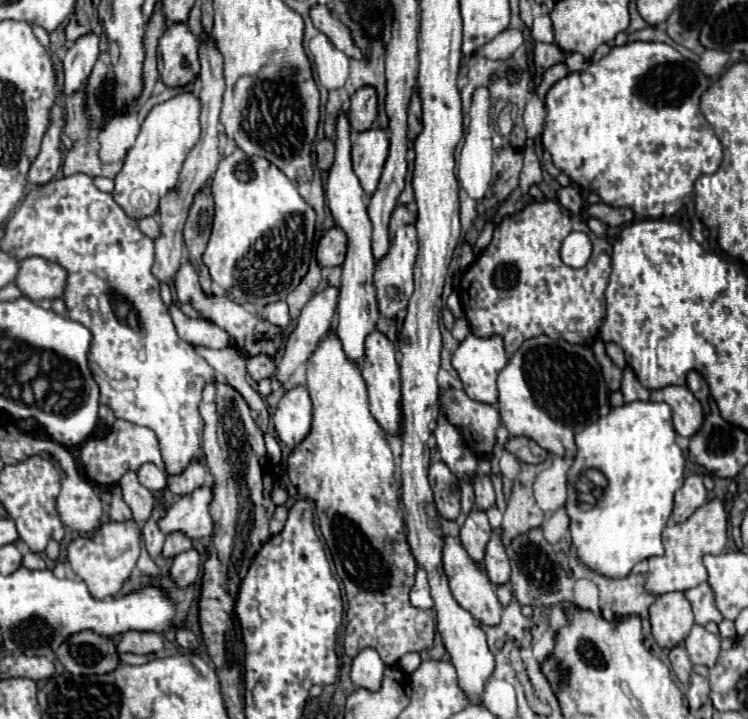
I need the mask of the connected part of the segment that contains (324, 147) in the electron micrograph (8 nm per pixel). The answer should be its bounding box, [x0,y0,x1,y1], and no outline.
[315,138,335,170]

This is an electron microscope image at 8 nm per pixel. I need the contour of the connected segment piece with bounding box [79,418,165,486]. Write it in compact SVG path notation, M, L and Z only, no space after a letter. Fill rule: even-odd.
M115 420L111 426L111 432L105 438L89 438L83 448L81 448L81 464L85 466L87 476L97 482L97 484L115 484L121 480L121 476L129 470L137 472L143 464L151 462L155 466L159 466L161 470L165 470L165 462L159 450L159 440L155 436L155 432L151 428L143 428L143 426L135 426L127 420Z

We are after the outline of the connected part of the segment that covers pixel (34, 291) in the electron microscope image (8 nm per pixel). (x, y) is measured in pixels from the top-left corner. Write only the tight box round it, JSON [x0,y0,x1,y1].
[15,256,67,302]

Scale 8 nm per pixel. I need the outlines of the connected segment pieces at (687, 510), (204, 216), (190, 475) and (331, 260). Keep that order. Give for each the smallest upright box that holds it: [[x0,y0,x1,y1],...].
[[673,474,707,522],[183,190,213,294],[167,462,205,496],[317,228,347,268]]

